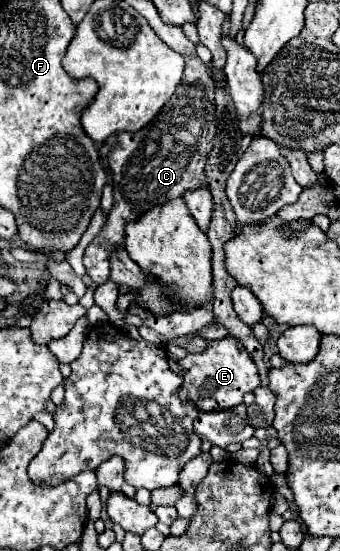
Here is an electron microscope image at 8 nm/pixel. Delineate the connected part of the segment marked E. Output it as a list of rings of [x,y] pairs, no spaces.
[[[232,336],[212,340],[204,354],[190,354],[180,360],[180,366],[184,368],[184,386],[180,388],[180,398],[192,398],[192,402],[202,412],[232,408],[242,402],[242,396],[246,392],[252,392],[256,386],[260,386],[258,366],[250,358],[242,342]]]

